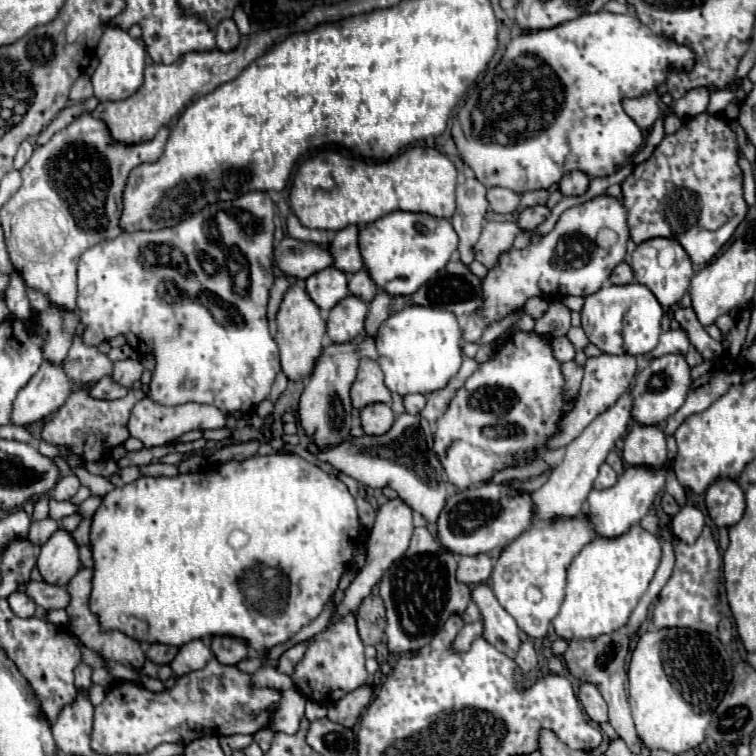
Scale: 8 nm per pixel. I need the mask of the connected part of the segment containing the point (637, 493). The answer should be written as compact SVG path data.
M666 465L660 471L652 471L648 467L626 467L622 477L618 477L618 483L596 491L592 489L586 499L586 511L584 517L590 521L596 537L602 539L616 539L630 531L632 525L638 525L644 513L648 513L654 497L664 489L666 485Z

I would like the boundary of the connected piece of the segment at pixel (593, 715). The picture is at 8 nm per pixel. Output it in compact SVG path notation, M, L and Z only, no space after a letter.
M580 683L580 687L578 687L578 699L580 699L582 707L586 709L588 717L594 723L608 721L606 701L602 699L602 695L600 695L600 691L598 691L596 685L592 685L592 683Z

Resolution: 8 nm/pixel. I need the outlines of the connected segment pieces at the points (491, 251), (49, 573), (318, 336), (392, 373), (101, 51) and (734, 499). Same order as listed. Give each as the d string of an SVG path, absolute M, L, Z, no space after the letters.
M488 221L482 229L478 243L474 245L474 259L480 261L482 265L486 265L488 269L494 267L498 255L512 247L512 241L518 231L520 229L516 223Z
M58 529L44 545L38 557L38 571L42 579L50 585L64 587L80 569L78 547L70 533Z
M294 283L290 291L284 295L282 305L276 315L276 343L280 347L280 359L282 359L282 373L290 381L302 381L310 375L310 371L316 365L316 359L322 353L322 341L326 335L326 323L320 317L320 309L314 305L314 301L306 295L306 289L302 283Z
M406 307L390 315L374 339L380 353L378 365L386 377L386 387L398 395L428 395L442 389L458 373L462 363L462 331L456 317L434 307Z
M108 23L100 43L96 47L98 55L98 67L92 73L92 85L94 85L94 95L102 99L126 99L130 97L140 85L142 85L142 71L146 63L146 49L138 39L132 39L128 31L122 27Z
M718 479L706 491L706 509L716 527L732 527L744 515L744 491L734 479Z

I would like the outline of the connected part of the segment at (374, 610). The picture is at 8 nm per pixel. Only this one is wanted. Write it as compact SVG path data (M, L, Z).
M368 595L358 611L354 613L358 621L358 633L364 645L378 645L384 637L386 627L386 613L380 595Z

